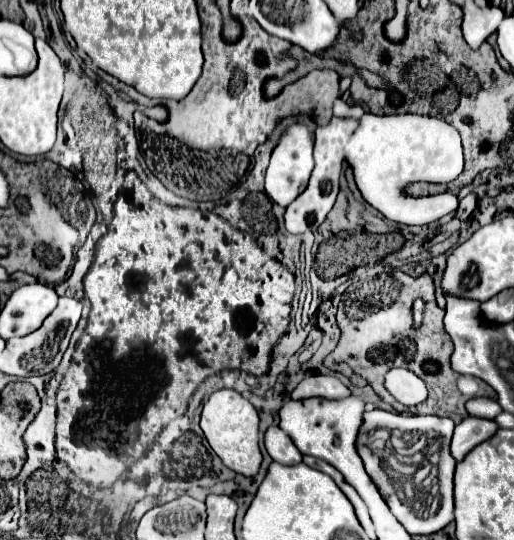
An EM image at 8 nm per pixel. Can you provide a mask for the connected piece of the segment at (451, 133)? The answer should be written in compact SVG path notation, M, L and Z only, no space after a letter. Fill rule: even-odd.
M365 113L359 121L357 131L351 135L345 161L351 165L355 183L363 195L363 199L375 207L383 217L403 225L429 225L443 215L457 209L455 195L431 195L431 197L407 197L403 193L405 181L409 181L409 165L421 157L421 149L429 153L437 141L445 145L449 137L459 137L459 133L439 117L425 117L425 115L373 115Z

